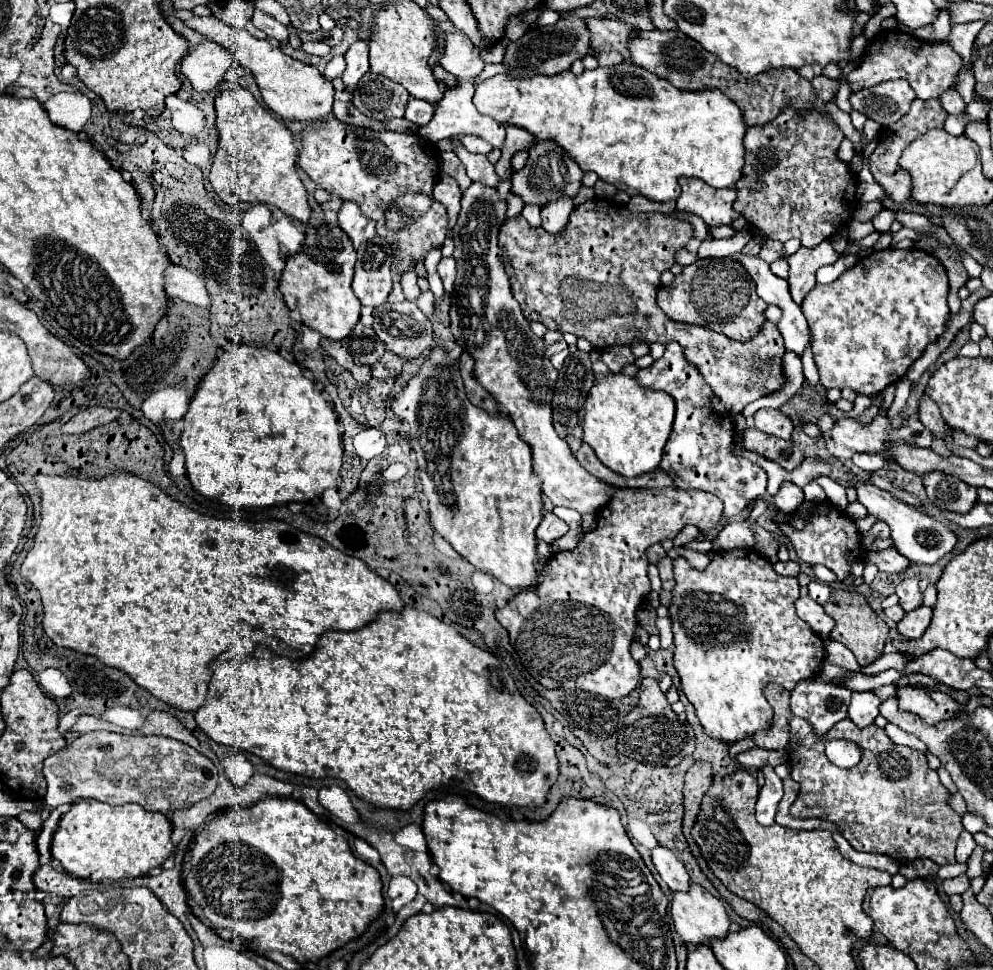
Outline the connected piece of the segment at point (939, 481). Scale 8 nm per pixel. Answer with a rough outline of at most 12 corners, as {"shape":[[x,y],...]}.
{"shape":[[929,471],[923,477],[929,503],[967,513],[977,487],[955,475]]}

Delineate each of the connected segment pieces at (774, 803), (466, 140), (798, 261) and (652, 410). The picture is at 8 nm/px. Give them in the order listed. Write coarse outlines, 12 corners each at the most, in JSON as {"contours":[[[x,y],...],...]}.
{"contours":[[[773,767],[761,769],[765,785],[759,791],[755,817],[773,825],[783,783]],[[461,137],[463,147],[471,153],[487,153],[491,143],[479,137]],[[829,241],[787,257],[789,291],[803,303],[815,273],[839,259]],[[607,373],[583,441],[623,477],[659,467],[675,403]]]}

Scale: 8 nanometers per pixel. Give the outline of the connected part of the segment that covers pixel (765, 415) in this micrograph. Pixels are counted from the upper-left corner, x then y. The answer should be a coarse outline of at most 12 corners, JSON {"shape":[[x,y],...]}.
{"shape":[[759,409],[755,427],[791,439],[793,419],[779,409]]}

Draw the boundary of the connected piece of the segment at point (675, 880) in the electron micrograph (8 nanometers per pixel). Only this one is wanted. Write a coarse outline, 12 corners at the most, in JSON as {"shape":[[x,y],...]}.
{"shape":[[655,847],[653,865],[671,891],[689,891],[689,875],[671,849]]}

